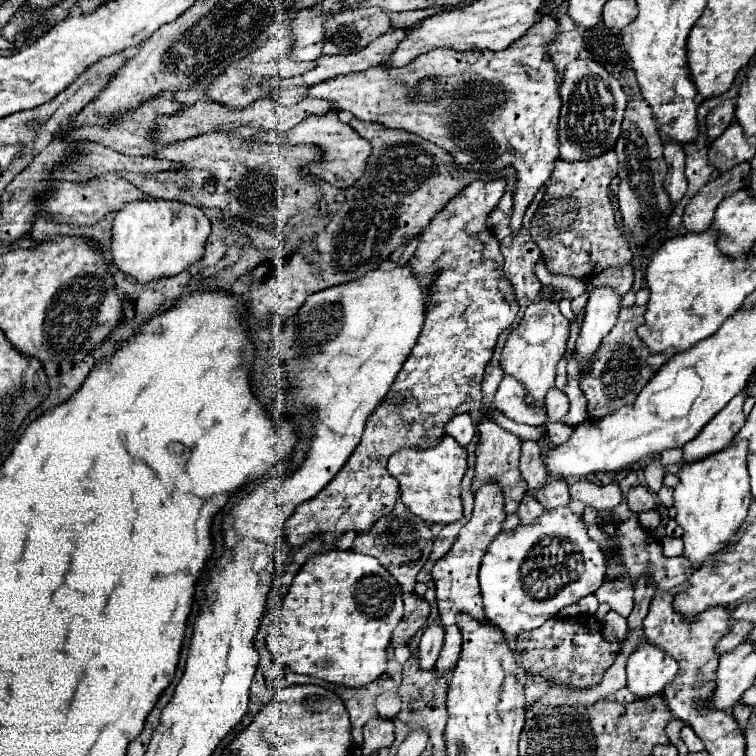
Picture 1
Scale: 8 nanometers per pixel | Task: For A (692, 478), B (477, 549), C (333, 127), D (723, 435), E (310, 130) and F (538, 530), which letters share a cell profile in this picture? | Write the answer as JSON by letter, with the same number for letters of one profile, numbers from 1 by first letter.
{"A":1,"B":2,"C":3,"D":4,"E":3,"F":5}

